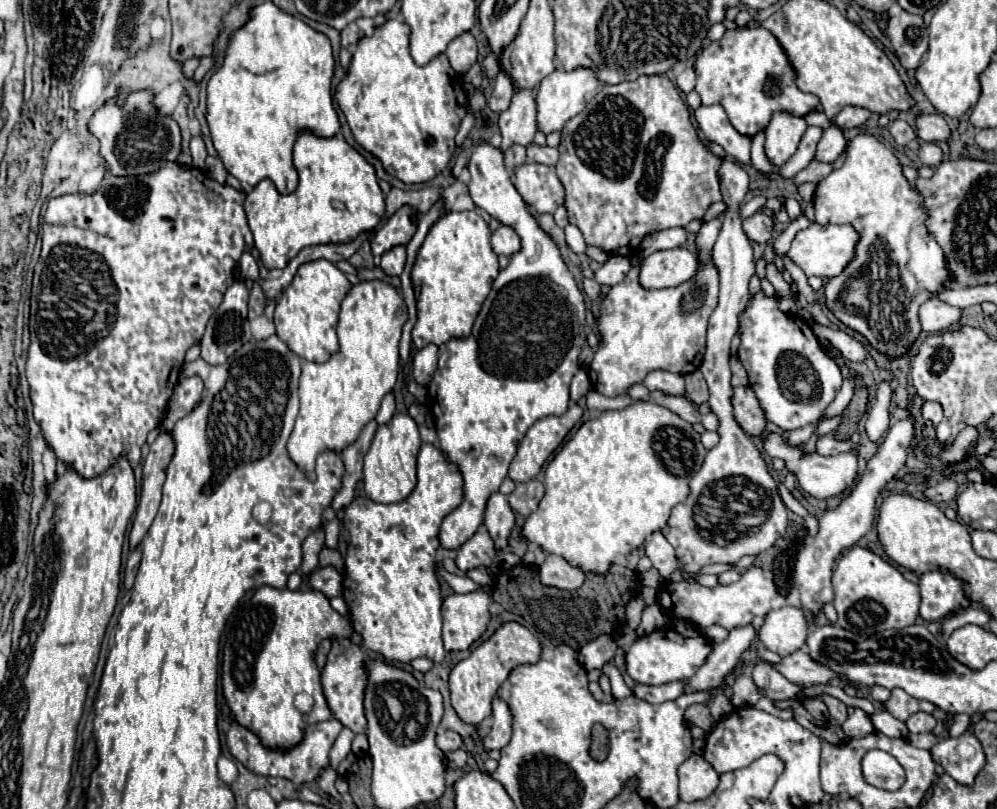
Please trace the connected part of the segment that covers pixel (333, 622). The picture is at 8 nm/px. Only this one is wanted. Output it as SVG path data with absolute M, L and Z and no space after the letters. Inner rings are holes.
M261 586L255 590L253 598L239 606L225 626L223 636L223 666L221 666L221 684L227 704L239 724L253 730L261 742L269 748L291 748L289 744L297 744L303 738L303 728L307 724L329 720L333 714L323 696L323 688L319 682L319 668L315 664L315 650L323 638L349 638L353 634L351 622L347 616L337 614L327 596L323 592L313 590L277 590L271 586ZM297 692L307 692L315 698L313 710L309 714L301 714L293 706L293 698Z

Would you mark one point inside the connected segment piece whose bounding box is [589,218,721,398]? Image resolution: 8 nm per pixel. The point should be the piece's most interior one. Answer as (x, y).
(642, 330)

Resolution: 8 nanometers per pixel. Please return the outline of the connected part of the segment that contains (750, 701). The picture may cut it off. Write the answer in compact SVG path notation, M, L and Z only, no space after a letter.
M741 674L735 684L733 684L733 694L731 694L731 702L735 708L745 708L745 706L753 706L757 700L761 698L759 690L755 688L753 680L749 674Z

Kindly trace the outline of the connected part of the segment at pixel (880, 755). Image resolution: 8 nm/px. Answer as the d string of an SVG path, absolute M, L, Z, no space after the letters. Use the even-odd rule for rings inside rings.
M869 750L865 754L863 776L871 786L891 792L901 788L901 784L905 782L905 770L901 768L901 764L897 764L893 756L881 750Z

